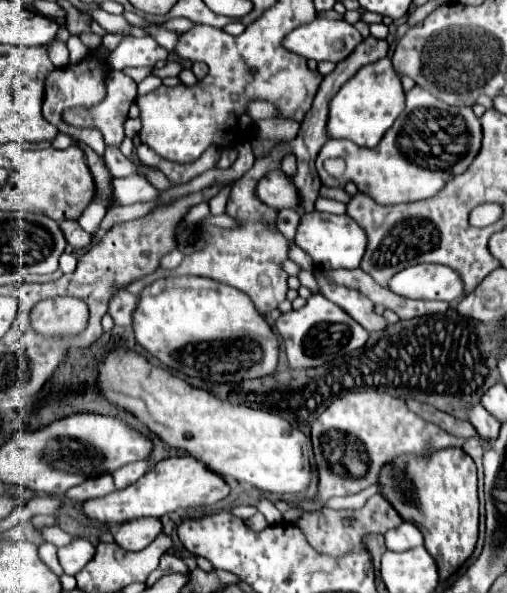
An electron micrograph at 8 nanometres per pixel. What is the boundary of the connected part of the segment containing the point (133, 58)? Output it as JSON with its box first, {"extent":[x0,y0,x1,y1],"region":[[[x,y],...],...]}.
{"extent":[109,37,167,71],"region":[[[127,37],[109,53],[109,65],[119,71],[143,65],[153,67],[161,59],[167,59],[167,51],[153,37]]]}

